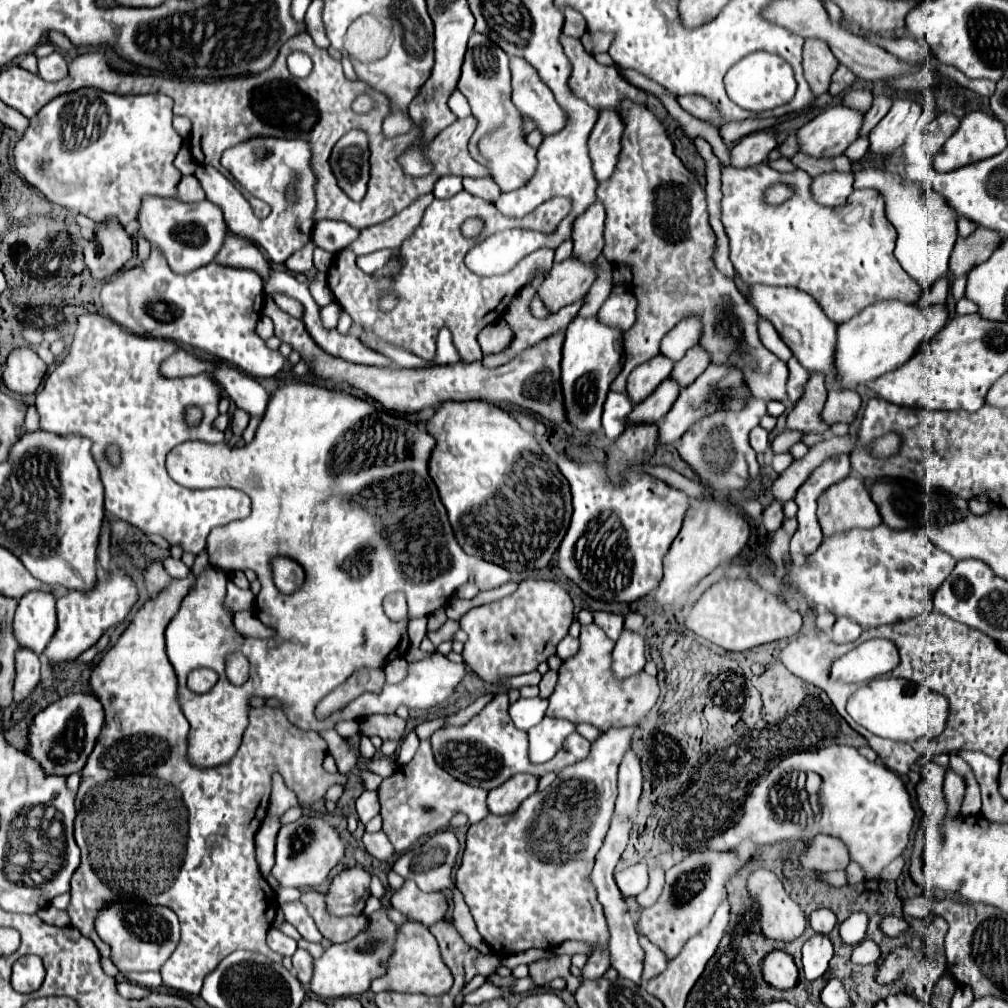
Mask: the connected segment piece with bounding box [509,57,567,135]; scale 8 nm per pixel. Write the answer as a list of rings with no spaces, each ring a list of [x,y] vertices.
[[[511,57],[509,67],[513,75],[513,103],[517,109],[523,111],[543,135],[559,133],[565,127],[567,117],[557,105],[551,89],[539,79],[537,69],[521,57]]]

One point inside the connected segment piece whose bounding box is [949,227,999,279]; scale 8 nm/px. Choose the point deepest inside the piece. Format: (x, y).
(973, 250)

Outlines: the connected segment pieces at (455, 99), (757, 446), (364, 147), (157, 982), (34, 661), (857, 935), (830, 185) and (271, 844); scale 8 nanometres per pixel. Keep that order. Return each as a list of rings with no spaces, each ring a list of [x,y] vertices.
[[[455,91],[455,93],[451,95],[451,99],[449,99],[449,107],[451,107],[451,111],[453,111],[459,119],[471,115],[469,103],[467,103],[467,99],[465,99],[459,91]]]
[[[755,427],[751,431],[751,447],[755,453],[765,453],[765,449],[769,447],[769,433],[763,427]]]
[[[363,131],[345,133],[333,147],[329,157],[339,187],[353,201],[361,201],[369,181],[369,145]]]
[[[131,973],[131,975],[127,975],[127,979],[135,981],[139,985],[145,985],[149,989],[161,987],[161,975],[159,973]]]
[[[19,649],[15,653],[15,695],[13,695],[15,703],[25,701],[39,685],[39,667],[41,659],[33,651]]]
[[[853,912],[841,925],[839,925],[839,933],[843,943],[849,945],[857,945],[865,939],[868,925],[868,917],[863,912]]]
[[[823,173],[813,179],[811,193],[819,205],[843,205],[853,191],[853,173]]]
[[[265,819],[255,835],[256,860],[263,875],[270,872],[275,863],[275,837],[279,831],[279,819]]]

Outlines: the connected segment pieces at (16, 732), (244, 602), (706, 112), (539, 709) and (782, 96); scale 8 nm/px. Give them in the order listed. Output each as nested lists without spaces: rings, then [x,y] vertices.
[[[21,721],[19,725],[15,725],[15,727],[9,731],[7,739],[9,739],[13,745],[17,745],[17,749],[25,749],[25,743],[27,743],[27,721]]]
[[[231,579],[226,584],[226,595],[224,607],[233,613],[254,608],[254,599],[256,596],[249,590],[239,589]]]
[[[683,95],[683,97],[677,97],[677,101],[689,115],[693,115],[697,119],[703,119],[711,125],[719,123],[719,115],[717,115],[715,107],[709,105],[709,101],[705,101],[705,97],[701,97],[701,95]]]
[[[533,697],[533,699],[519,699],[517,703],[511,705],[509,713],[513,723],[517,725],[517,729],[531,729],[533,725],[537,725],[543,717],[545,717],[545,709],[547,709],[549,701],[541,699],[541,697]]]
[[[751,53],[737,61],[725,75],[725,89],[731,101],[735,101],[739,107],[749,111],[767,111],[779,105],[785,105],[793,99],[797,83],[793,79],[793,69],[787,61],[781,61],[781,57],[771,53]]]

